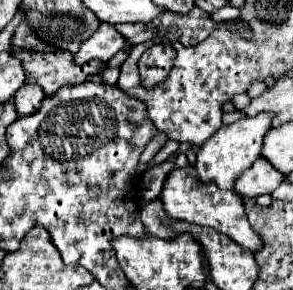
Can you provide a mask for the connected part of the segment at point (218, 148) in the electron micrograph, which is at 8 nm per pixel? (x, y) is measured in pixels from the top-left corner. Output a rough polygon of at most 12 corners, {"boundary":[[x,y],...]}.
{"boundary":[[273,115],[223,125],[197,153],[197,175],[219,189],[261,157]]}

